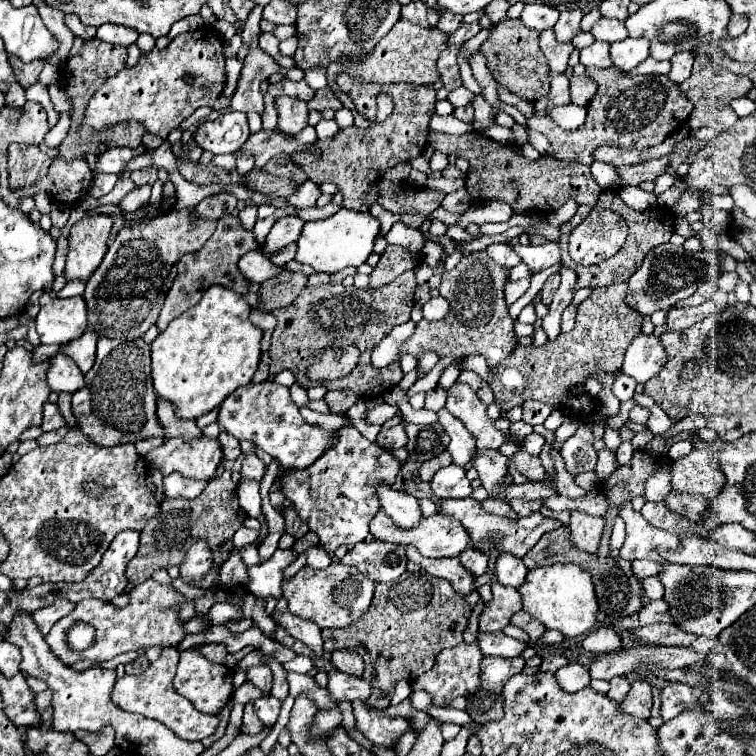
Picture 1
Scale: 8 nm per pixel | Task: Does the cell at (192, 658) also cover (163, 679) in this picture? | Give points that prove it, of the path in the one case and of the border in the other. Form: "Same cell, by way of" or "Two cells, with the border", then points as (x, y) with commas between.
Two cells, with the border (180, 652), (179, 664), (173, 681), (175, 691), (189, 699), (197, 708), (197, 711), (218, 715)

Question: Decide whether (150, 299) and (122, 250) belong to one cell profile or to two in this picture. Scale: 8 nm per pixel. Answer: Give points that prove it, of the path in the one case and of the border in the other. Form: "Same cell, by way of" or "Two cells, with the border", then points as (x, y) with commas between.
Same cell, by way of (152, 295)

